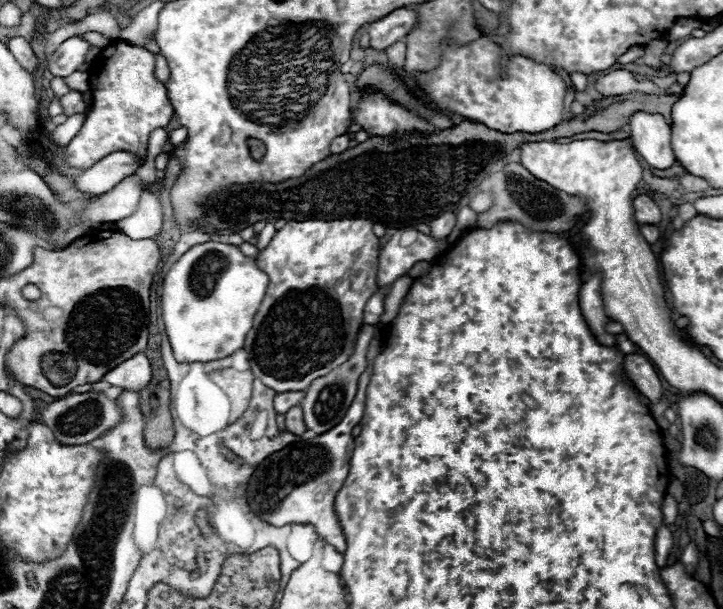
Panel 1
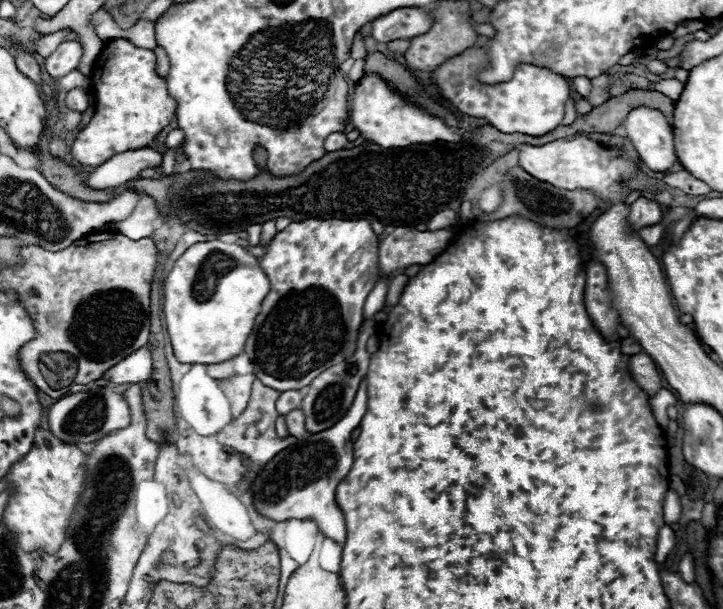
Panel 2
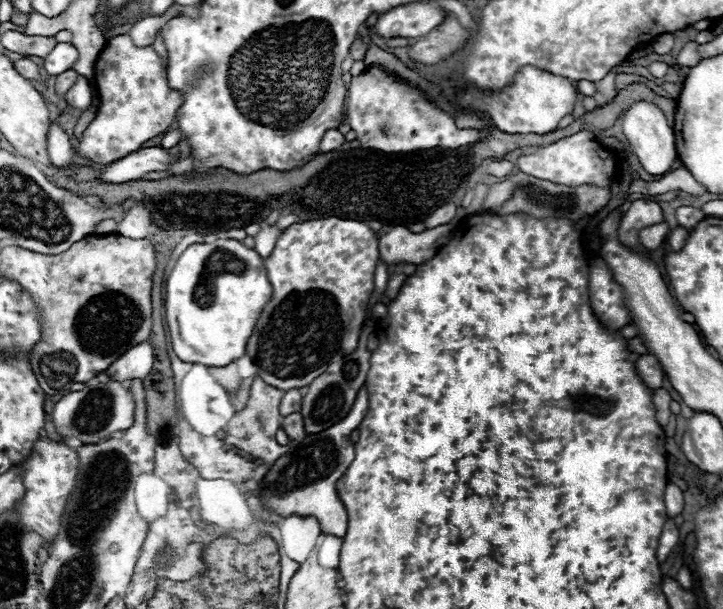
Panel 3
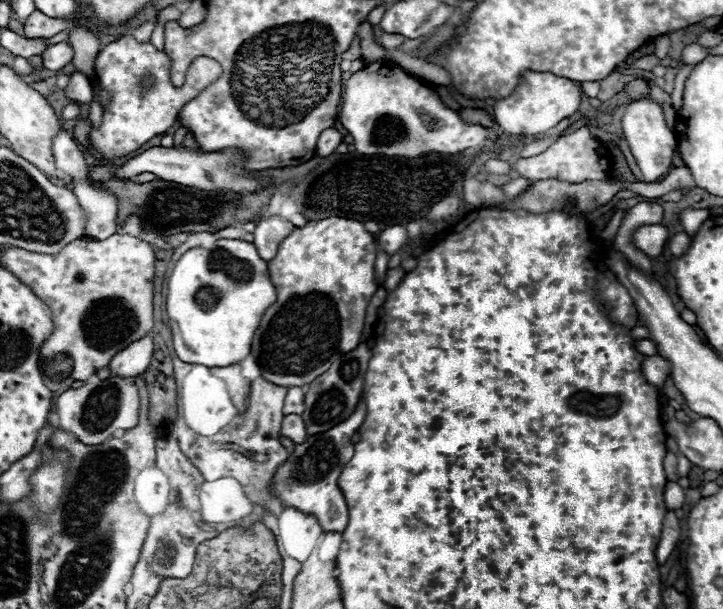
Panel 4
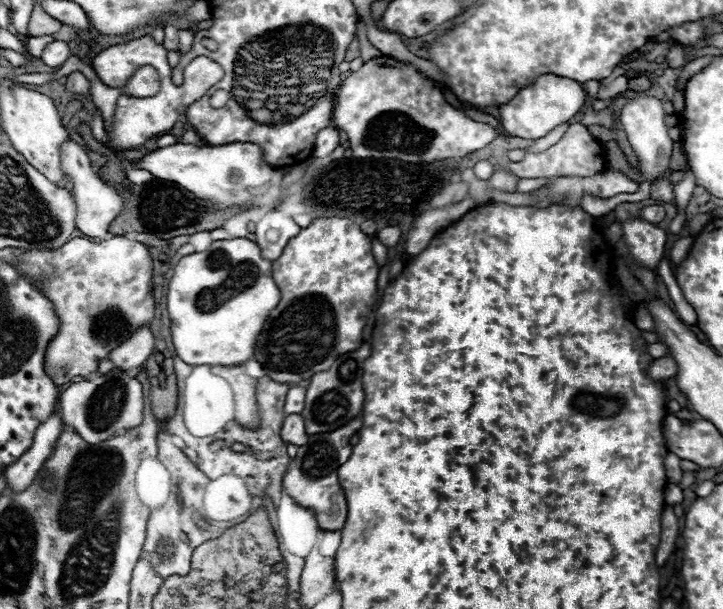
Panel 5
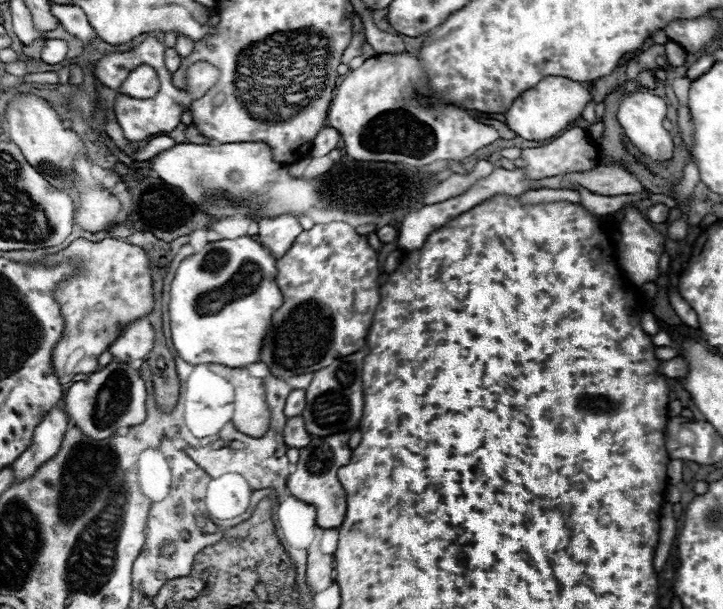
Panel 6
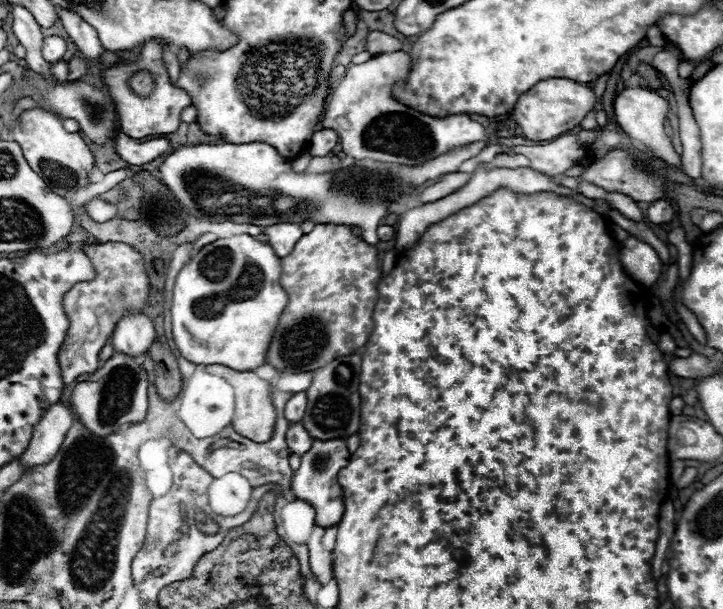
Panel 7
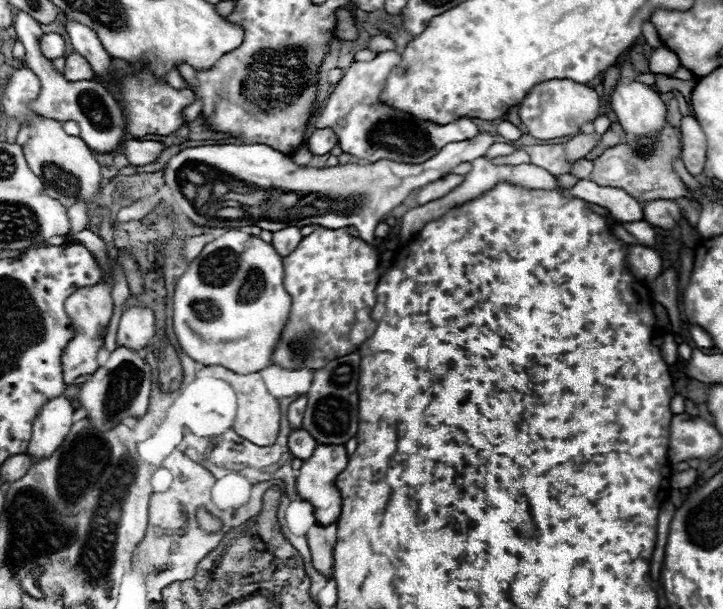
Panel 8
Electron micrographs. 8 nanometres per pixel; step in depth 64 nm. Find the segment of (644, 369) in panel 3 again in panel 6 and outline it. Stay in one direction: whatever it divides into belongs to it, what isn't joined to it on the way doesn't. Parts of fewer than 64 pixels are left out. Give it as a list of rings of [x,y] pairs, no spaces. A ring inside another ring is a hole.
[[[672,358],[672,360],[664,360],[662,362],[662,374],[666,374],[666,378],[682,378],[688,372],[688,364],[682,358]]]

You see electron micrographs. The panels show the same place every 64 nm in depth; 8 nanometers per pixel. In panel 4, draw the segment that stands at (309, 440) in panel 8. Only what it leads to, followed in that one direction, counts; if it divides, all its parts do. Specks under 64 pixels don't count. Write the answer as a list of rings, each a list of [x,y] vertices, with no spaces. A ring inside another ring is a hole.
[[[288,414],[288,416],[282,420],[282,436],[290,438],[290,440],[296,442],[296,444],[302,444],[302,442],[308,438],[302,416],[298,416],[298,414]]]

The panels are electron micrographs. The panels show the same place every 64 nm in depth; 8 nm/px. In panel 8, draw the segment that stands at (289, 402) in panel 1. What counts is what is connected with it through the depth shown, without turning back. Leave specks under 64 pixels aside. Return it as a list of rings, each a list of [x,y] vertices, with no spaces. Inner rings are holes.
[[[298,396],[298,398],[288,406],[288,412],[286,412],[292,428],[300,428],[300,426],[302,426],[302,410],[306,410],[306,398],[304,398],[304,396]]]

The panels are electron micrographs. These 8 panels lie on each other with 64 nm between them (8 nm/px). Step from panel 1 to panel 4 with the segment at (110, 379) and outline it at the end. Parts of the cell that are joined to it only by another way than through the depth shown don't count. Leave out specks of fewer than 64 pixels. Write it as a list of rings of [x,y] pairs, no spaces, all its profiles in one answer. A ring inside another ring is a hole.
[[[144,336],[136,342],[132,342],[128,348],[124,348],[122,352],[118,352],[112,358],[110,372],[120,378],[142,376],[152,362],[152,352],[154,352],[152,336]]]

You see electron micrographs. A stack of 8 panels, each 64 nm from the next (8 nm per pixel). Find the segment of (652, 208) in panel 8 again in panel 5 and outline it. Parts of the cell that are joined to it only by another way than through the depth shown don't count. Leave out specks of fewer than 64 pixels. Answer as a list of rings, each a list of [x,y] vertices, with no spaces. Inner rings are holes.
[[[654,204],[654,206],[644,206],[644,208],[640,210],[640,214],[638,214],[640,220],[650,222],[650,224],[658,224],[658,222],[662,222],[664,216],[666,216],[666,210],[664,210],[662,206],[656,206],[656,204]]]

